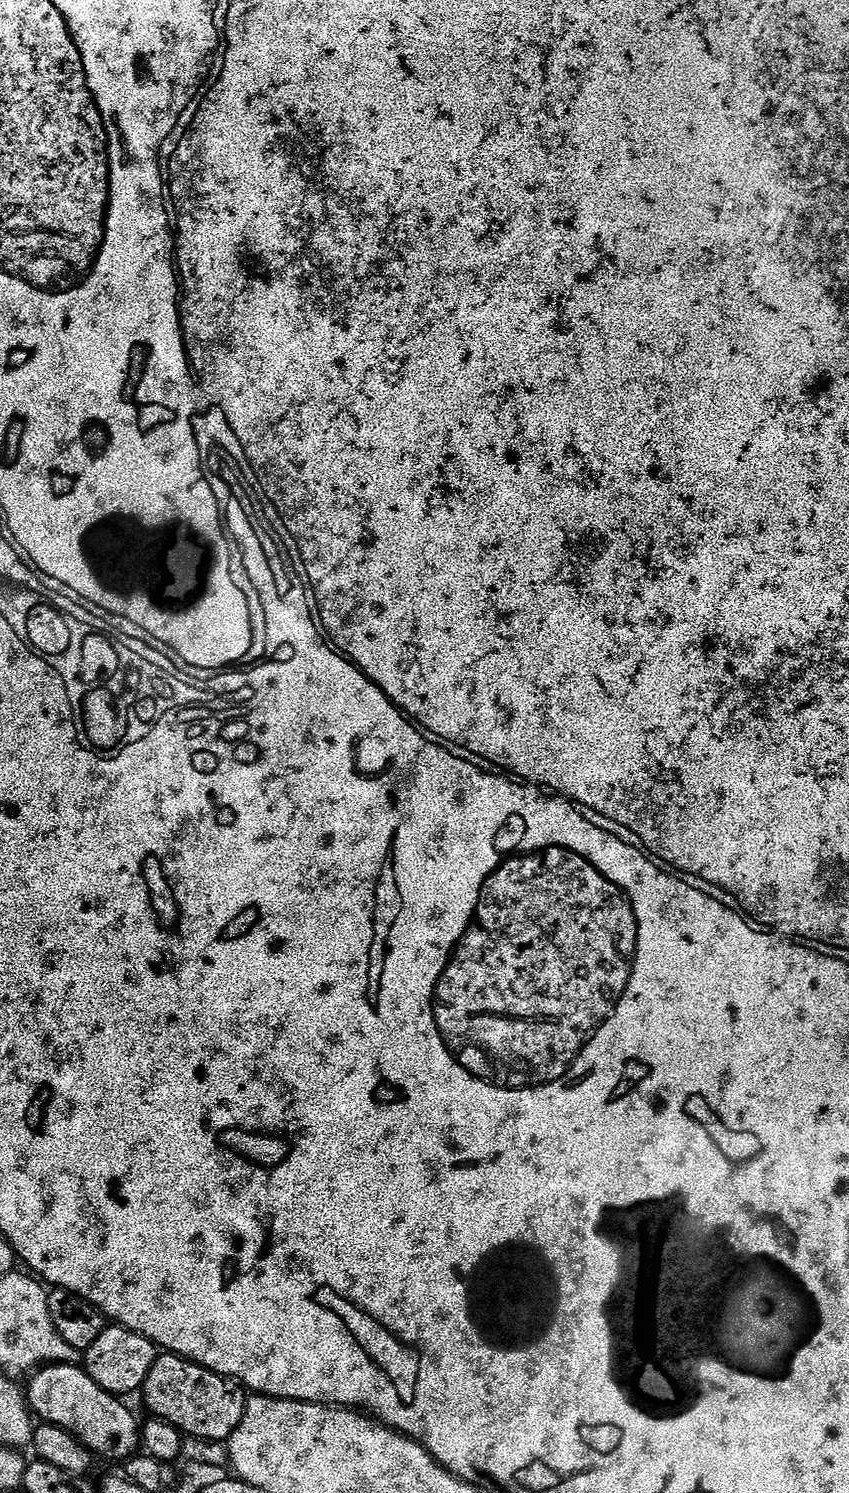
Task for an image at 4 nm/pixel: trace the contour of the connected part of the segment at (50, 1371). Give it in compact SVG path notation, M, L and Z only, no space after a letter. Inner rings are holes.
M49 1364L36 1369L26 1384L26 1399L41 1421L62 1426L78 1442L92 1451L93 1457L127 1461L141 1447L141 1421L127 1408L121 1397L102 1390L83 1367L74 1364ZM28 1384L28 1388L27 1388ZM40 1416L41 1417L40 1417Z

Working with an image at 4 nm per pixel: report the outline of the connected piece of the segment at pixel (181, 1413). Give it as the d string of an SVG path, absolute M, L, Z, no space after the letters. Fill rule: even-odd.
M171 1354L157 1355L144 1383L143 1396L145 1406L155 1419L170 1422L185 1437L223 1441L227 1441L238 1422L242 1422L248 1401L245 1389L237 1381L225 1379L201 1364Z

